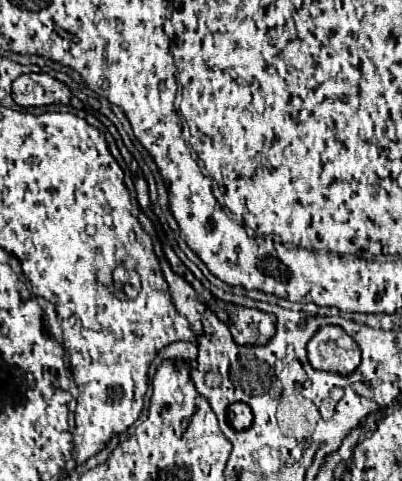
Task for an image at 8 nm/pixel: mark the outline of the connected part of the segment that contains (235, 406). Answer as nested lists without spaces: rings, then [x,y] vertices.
[[[235,402],[228,407],[229,411],[233,413],[233,419],[230,424],[236,430],[246,429],[251,426],[253,422],[253,414],[251,408],[243,402]]]

